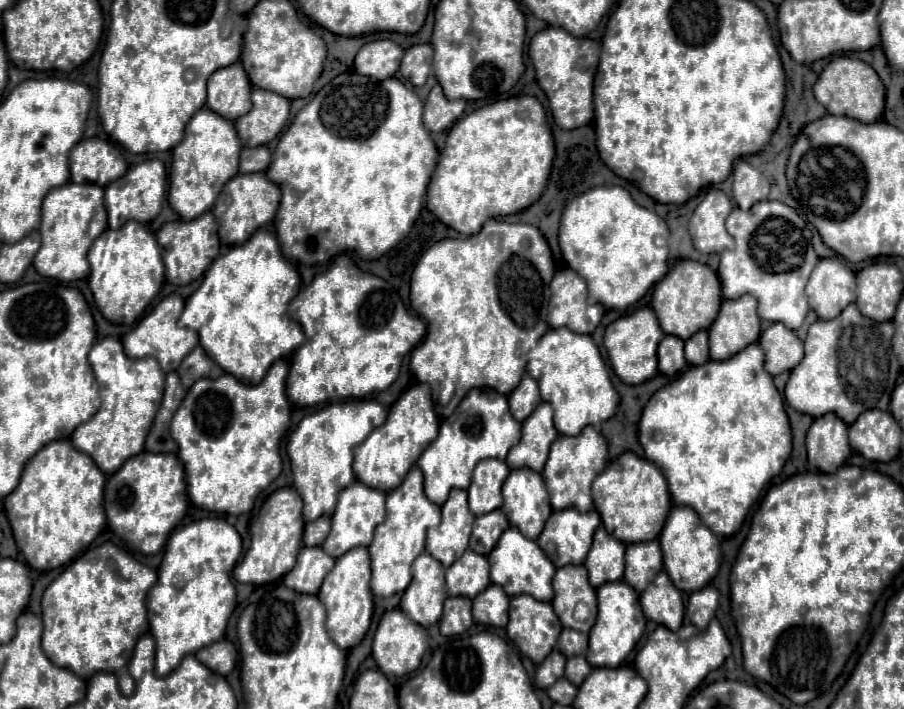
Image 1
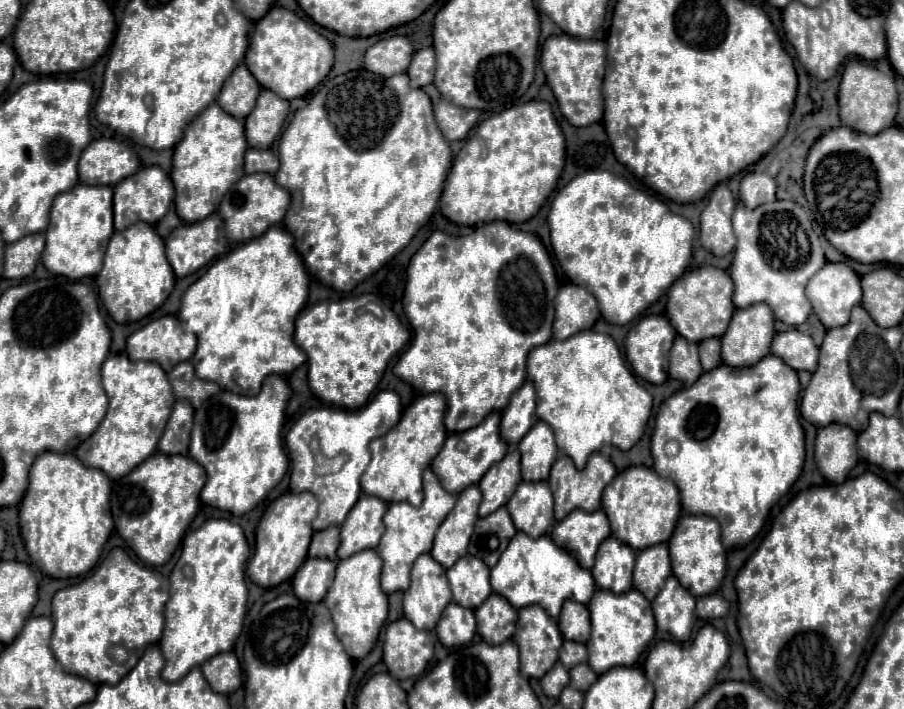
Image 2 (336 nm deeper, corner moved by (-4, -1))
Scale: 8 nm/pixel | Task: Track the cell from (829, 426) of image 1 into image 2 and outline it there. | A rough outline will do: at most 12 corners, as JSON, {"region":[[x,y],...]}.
{"region":[[839,423],[819,429],[815,461],[843,483],[857,465],[857,433]]}

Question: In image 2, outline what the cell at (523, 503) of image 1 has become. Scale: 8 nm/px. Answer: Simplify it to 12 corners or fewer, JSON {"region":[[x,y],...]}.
{"region":[[521,481],[507,503],[515,527],[537,539],[553,525],[545,481]]}

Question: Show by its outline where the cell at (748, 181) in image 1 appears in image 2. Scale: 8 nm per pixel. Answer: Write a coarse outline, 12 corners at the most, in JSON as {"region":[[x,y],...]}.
{"region":[[747,173],[741,201],[753,209],[775,201],[775,179]]}

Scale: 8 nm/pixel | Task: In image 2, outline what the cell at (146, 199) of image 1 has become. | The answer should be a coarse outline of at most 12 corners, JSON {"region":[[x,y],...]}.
{"region":[[157,165],[141,167],[115,191],[115,229],[155,225],[173,201]]}

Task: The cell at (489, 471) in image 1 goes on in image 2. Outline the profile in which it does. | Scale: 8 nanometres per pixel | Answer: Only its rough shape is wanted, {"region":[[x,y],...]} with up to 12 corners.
{"region":[[509,451],[479,481],[479,517],[503,507],[521,481],[521,455]]}

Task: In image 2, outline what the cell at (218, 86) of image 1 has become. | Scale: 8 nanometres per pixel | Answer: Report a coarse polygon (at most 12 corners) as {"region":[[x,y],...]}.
{"region":[[245,63],[223,83],[217,103],[235,119],[255,107],[261,85]]}

